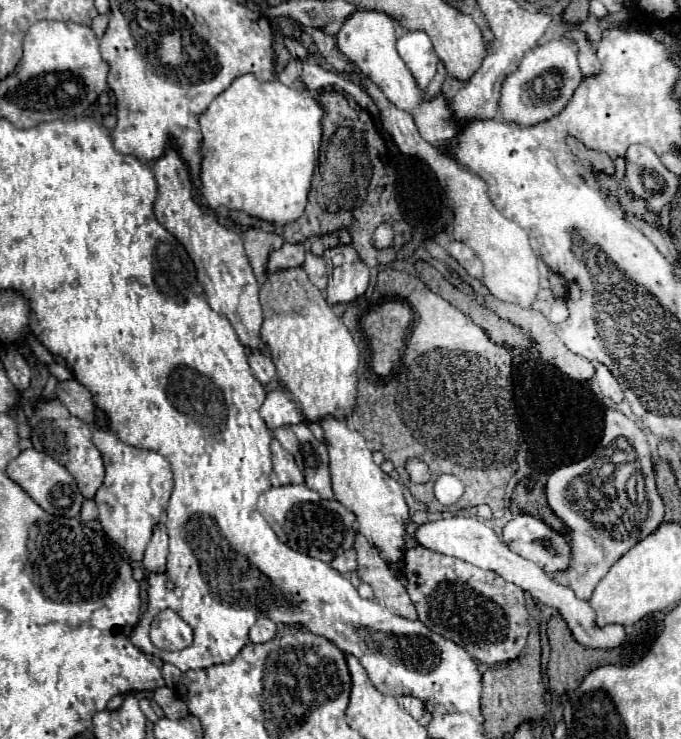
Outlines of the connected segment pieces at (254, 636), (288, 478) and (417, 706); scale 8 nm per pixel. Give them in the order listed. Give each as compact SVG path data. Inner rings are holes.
M259 617L257 623L249 631L249 639L251 643L267 643L275 637L275 631L277 631L277 625L271 619Z
M277 439L271 441L271 453L273 453L273 471L281 485L303 483L303 473L295 465L293 455L289 451L285 451Z
M413 695L401 697L399 703L401 703L401 705L403 705L411 715L415 715L415 719L421 719L421 715L425 713L425 705L423 705L423 701L417 699L417 697L413 697Z

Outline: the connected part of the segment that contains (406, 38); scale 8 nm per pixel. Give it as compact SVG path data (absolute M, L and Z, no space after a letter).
M407 31L401 39L397 39L397 51L409 67L419 89L425 89L439 63L431 39L423 31Z

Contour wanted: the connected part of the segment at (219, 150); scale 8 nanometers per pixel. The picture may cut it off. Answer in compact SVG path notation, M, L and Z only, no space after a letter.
M255 75L237 77L199 115L199 127L203 133L201 195L205 197L209 207L239 209L275 225L285 225L299 219L307 203L311 175L315 171L315 159L319 157L321 115L321 105L309 95L307 89L285 87L281 81L263 83L257 81Z

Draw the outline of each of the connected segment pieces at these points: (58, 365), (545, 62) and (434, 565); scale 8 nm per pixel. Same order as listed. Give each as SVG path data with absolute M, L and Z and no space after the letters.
M61 359L61 361L55 361L55 363L51 363L51 365L47 365L47 369L49 369L49 373L51 373L53 377L57 377L59 381L63 381L63 379L71 379L71 377L73 377L71 371L67 369L67 365L63 363L63 359Z
M547 41L531 49L515 73L511 73L501 89L501 115L505 121L515 121L521 125L539 123L557 115L573 97L573 91L583 81L581 69L577 65L577 47L569 41Z
M419 545L405 555L405 587L419 613L419 621L437 635L467 649L473 659L495 665L511 661L523 651L529 635L523 589L505 581L495 571L483 571Z

